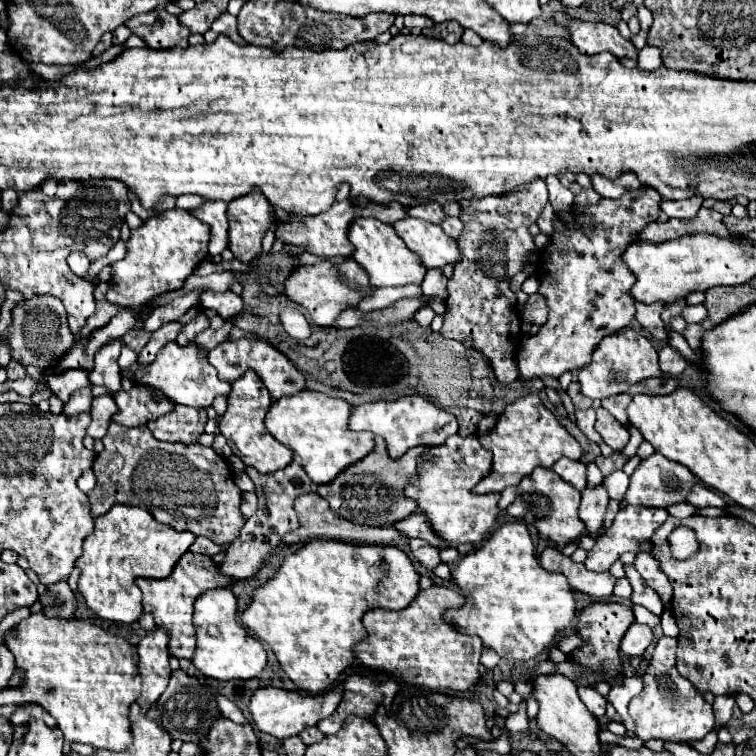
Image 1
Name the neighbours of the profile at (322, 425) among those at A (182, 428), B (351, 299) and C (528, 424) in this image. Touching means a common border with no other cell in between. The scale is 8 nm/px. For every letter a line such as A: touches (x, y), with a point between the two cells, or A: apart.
A: apart
B: apart
C: apart

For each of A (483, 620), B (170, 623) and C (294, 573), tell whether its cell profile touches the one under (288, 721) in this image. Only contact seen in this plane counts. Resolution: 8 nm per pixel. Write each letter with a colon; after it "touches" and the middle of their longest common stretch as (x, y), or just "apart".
A: apart
B: apart
C: touches (318, 693)

